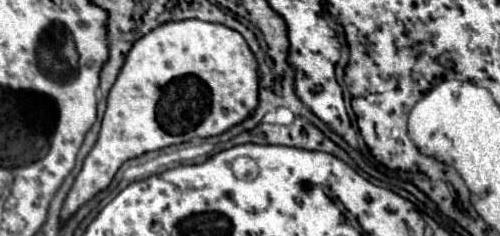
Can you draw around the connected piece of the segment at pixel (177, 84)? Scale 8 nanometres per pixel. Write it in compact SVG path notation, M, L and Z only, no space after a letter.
M195 18L165 22L157 26L155 30L139 38L125 56L121 74L117 76L117 82L113 84L107 98L107 110L101 122L99 138L95 142L95 150L91 150L83 162L83 168L75 178L75 184L65 200L61 218L69 218L81 204L91 200L97 192L105 190L125 160L137 158L151 150L167 148L171 144L217 136L229 130L231 126L243 122L247 116L253 114L257 106L257 90L257 60L249 50L245 38L235 30L223 24L203 22Z

